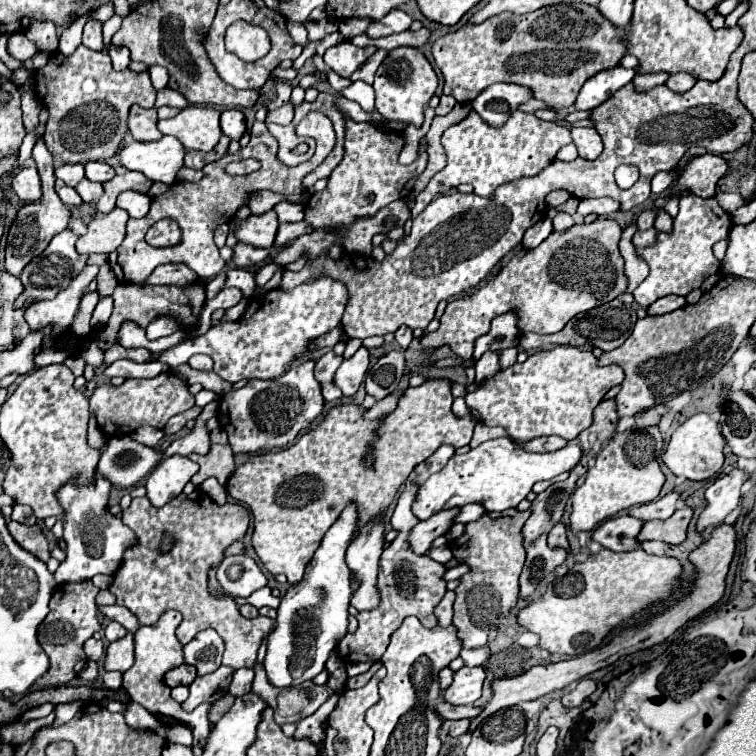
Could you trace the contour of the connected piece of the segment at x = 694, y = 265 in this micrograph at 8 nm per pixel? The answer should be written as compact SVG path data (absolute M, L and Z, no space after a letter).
M680 197L680 211L674 217L670 233L658 233L656 243L650 247L636 247L636 255L644 259L650 267L650 275L632 291L634 301L642 307L648 307L656 299L666 295L686 295L692 289L698 289L702 281L720 271L720 261L712 253L712 245L720 239L726 239L732 227L730 215L720 207L716 197Z

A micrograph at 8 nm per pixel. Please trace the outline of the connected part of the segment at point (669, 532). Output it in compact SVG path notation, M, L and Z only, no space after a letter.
M682 507L664 521L646 521L638 533L638 541L658 539L664 543L682 543L686 539L686 527L692 519L692 509Z

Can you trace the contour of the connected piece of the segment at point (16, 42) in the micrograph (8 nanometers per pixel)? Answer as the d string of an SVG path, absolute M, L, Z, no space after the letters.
M14 33L10 39L8 39L8 53L18 59L18 61L26 61L30 57L36 55L36 47L32 41L26 39L24 33Z

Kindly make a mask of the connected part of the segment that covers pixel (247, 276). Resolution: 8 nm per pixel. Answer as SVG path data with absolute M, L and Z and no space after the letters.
M230 269L230 271L226 271L224 287L238 287L244 297L250 297L256 289L254 271L250 271L250 269Z

